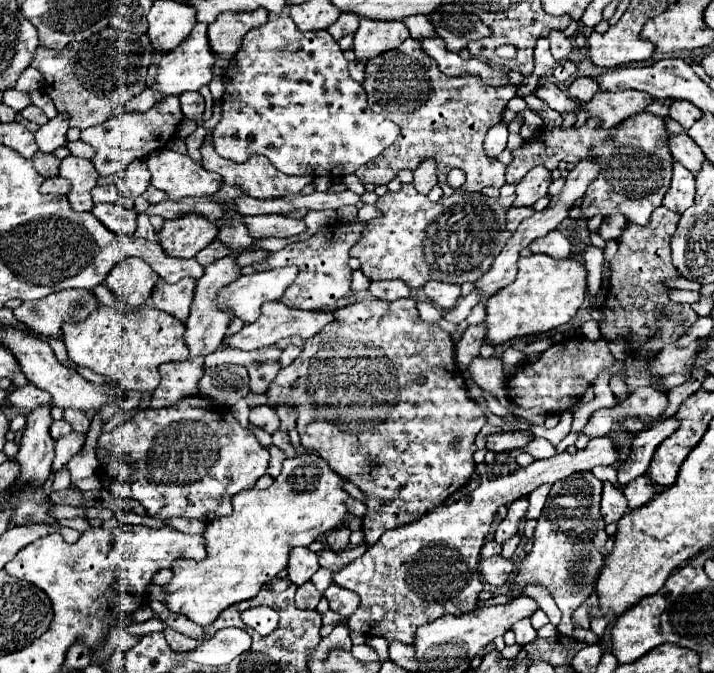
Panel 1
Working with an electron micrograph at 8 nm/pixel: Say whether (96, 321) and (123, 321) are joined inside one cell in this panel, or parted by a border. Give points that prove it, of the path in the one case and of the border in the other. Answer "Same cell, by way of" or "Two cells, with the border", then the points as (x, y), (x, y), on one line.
Same cell, by way of (110, 314)

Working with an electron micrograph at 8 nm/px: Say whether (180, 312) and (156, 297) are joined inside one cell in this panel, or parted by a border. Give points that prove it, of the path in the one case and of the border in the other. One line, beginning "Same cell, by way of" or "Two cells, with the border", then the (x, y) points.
Same cell, by way of (167, 304)

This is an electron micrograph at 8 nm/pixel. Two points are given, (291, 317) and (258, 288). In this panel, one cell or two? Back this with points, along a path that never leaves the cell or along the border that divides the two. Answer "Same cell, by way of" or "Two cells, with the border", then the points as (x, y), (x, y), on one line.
Two cells, with the border (246, 323), (250, 324), (260, 316), (260, 309), (263, 304), (281, 301)

